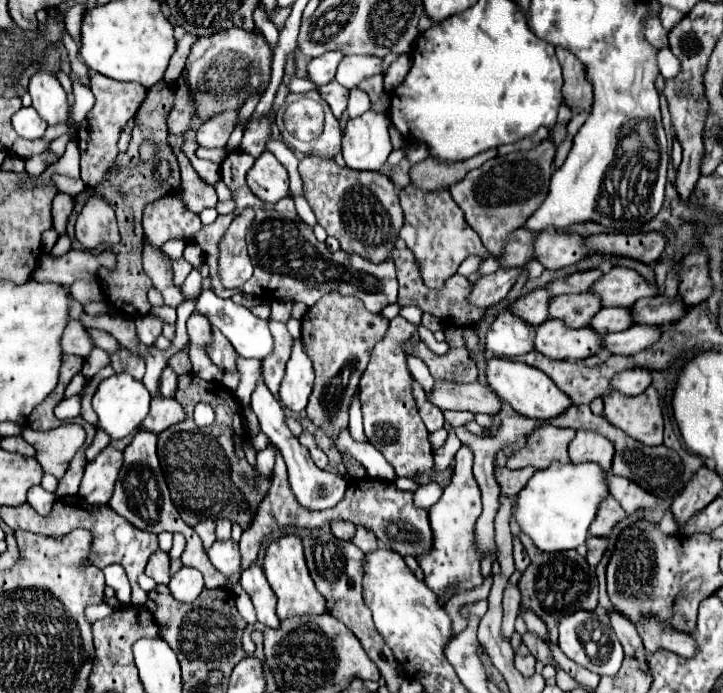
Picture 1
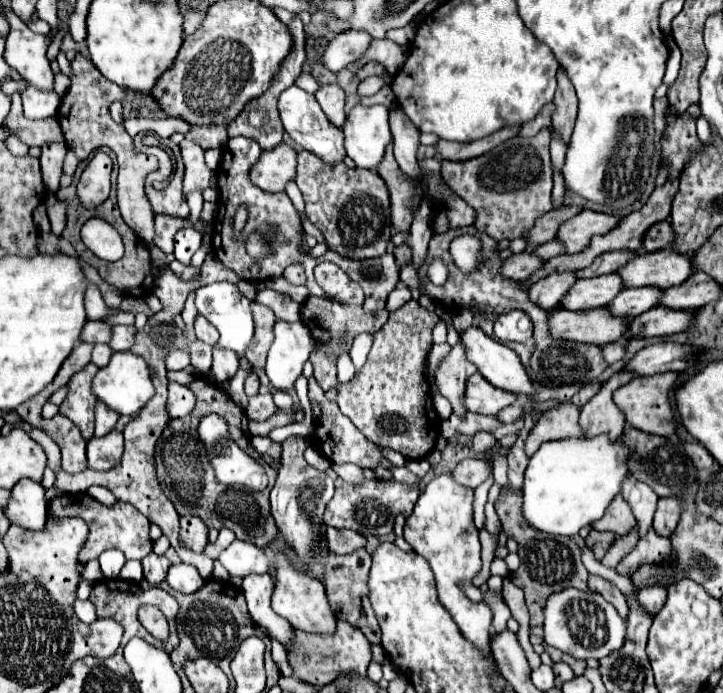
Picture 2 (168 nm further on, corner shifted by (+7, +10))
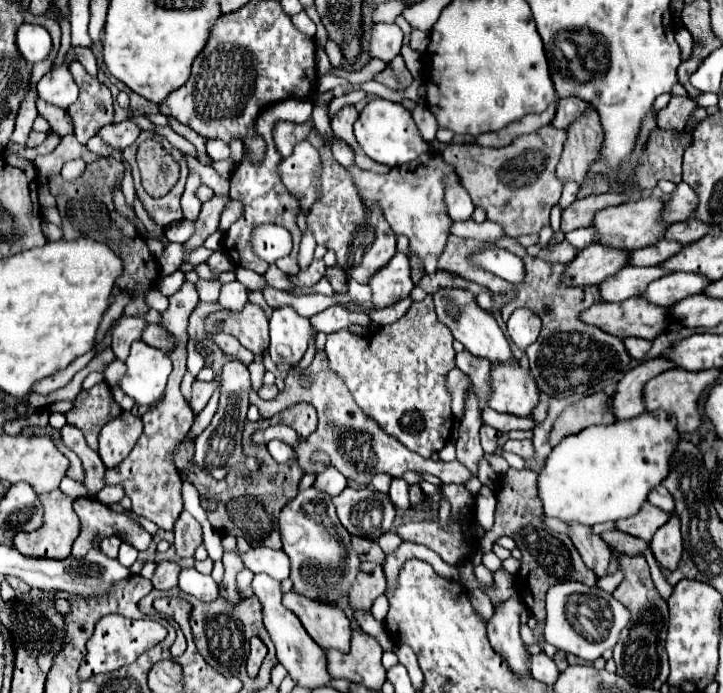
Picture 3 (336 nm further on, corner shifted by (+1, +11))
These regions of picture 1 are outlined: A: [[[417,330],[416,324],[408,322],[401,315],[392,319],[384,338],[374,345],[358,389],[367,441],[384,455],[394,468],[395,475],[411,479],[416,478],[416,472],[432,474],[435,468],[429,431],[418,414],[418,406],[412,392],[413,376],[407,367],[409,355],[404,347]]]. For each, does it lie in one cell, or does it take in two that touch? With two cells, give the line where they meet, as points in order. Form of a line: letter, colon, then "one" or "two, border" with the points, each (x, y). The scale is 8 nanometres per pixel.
A: one

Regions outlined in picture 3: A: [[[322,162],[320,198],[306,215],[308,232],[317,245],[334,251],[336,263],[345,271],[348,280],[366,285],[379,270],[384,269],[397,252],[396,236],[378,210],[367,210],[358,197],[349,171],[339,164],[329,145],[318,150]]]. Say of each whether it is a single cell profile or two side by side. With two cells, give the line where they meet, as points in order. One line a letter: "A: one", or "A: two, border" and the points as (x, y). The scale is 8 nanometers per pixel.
A: one

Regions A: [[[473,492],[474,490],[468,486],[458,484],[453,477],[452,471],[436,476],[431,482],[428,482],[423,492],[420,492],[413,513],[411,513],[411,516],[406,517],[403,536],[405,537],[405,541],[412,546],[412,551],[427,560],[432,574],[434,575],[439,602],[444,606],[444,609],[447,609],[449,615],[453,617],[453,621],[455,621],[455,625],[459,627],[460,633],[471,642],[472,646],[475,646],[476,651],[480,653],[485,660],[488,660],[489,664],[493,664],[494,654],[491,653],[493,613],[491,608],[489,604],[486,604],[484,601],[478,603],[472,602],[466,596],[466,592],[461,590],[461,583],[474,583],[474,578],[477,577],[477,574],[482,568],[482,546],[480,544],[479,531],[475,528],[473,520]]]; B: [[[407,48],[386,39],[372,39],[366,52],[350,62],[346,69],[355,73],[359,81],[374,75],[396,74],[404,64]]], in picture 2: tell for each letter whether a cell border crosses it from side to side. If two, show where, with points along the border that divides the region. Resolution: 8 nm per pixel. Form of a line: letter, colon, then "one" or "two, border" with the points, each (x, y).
A: one
B: two, border (386, 70), (376, 61), (368, 61), (355, 73)

